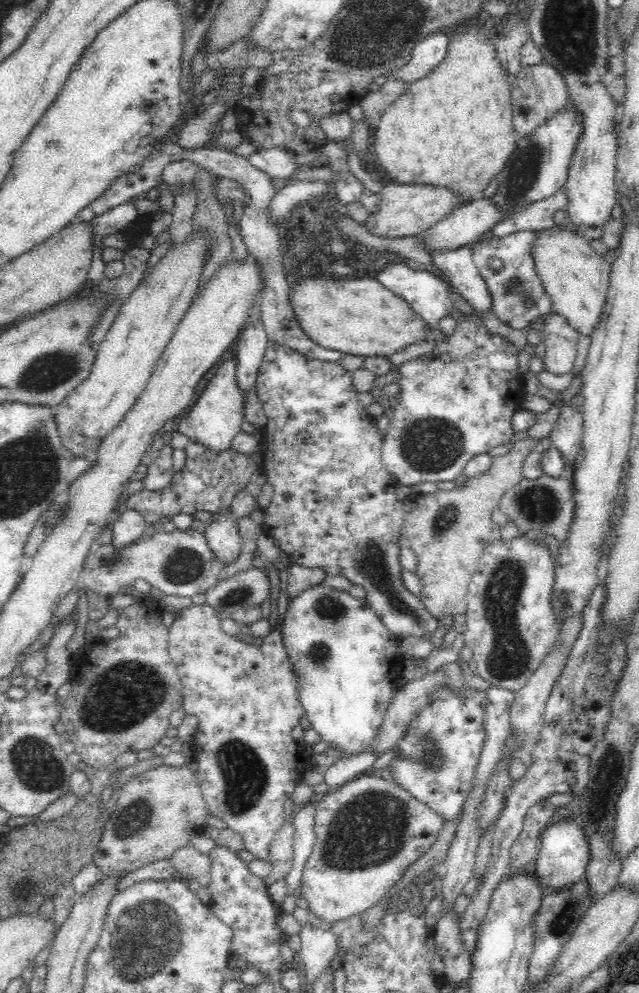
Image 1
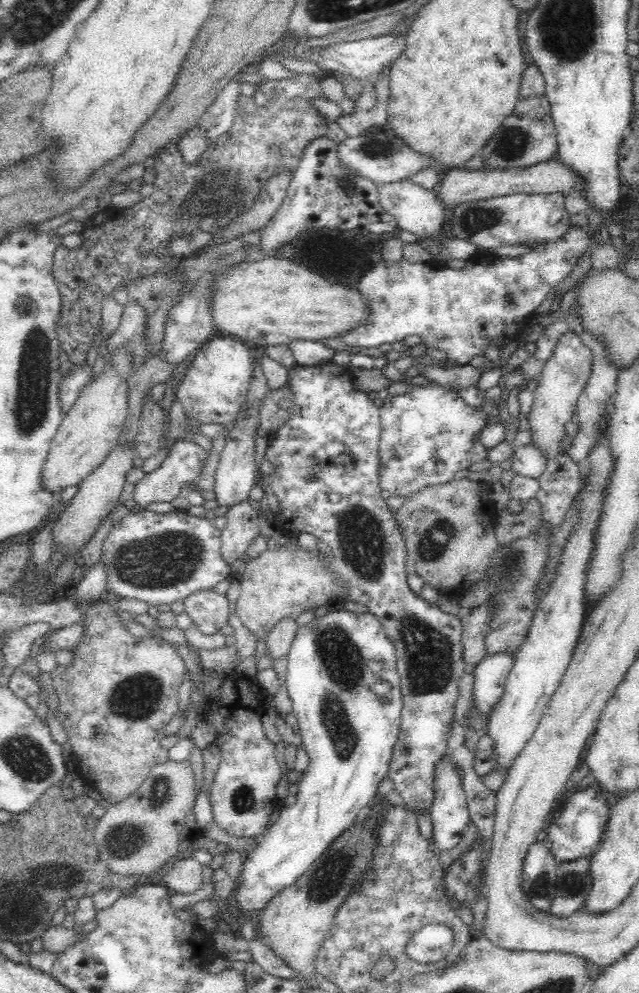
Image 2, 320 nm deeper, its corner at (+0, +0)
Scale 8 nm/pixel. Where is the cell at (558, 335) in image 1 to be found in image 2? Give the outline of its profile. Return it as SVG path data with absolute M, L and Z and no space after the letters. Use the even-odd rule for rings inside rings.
M569 328L558 338L552 356L543 363L537 388L533 391L531 409L523 422L529 431L532 447L540 449L547 461L564 453L562 441L572 431L577 402L591 375L592 365L593 352L583 343L581 336Z

